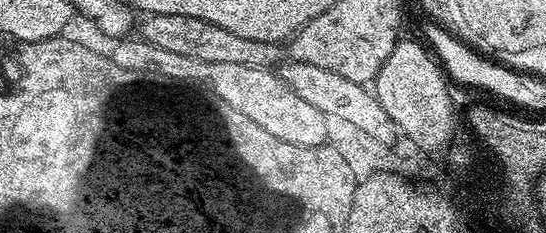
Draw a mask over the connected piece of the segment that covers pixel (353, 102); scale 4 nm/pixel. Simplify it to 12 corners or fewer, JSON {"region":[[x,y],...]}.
{"region":[[301,61],[278,74],[296,95],[392,143],[390,115],[367,86]]}

